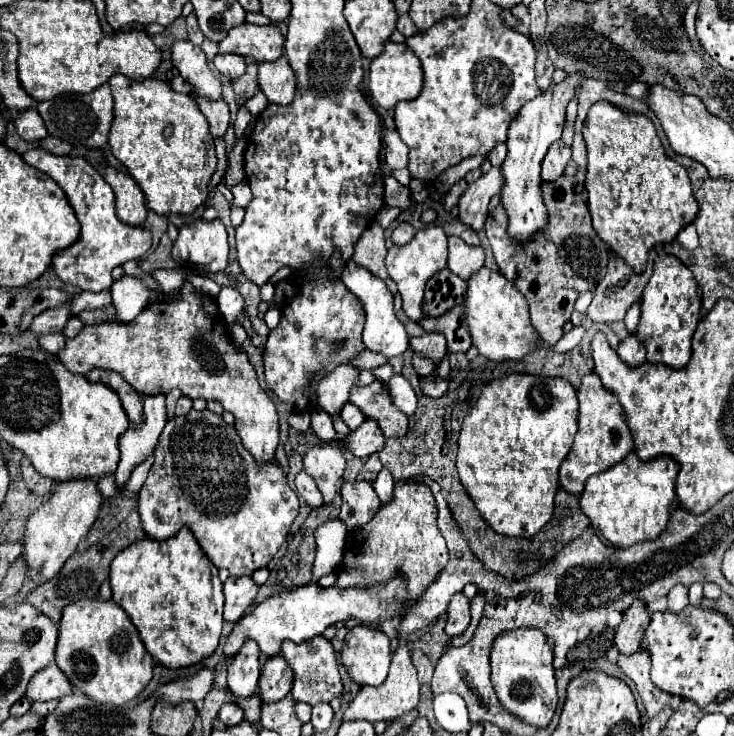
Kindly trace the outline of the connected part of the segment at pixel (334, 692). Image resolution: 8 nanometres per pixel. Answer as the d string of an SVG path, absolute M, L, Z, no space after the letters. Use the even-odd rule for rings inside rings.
M318 635L318 637L310 639L310 641L304 641L304 643L286 641L282 645L282 655L286 657L290 667L294 669L292 695L294 695L296 701L316 705L320 701L332 701L334 697L338 697L342 693L342 681L340 681L340 673L338 673L336 653L334 653L332 643L326 637Z

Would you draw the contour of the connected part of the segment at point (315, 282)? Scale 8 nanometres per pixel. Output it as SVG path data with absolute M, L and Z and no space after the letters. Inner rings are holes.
M302 269L300 271L300 291L298 295L282 307L282 319L280 325L270 331L264 351L264 371L266 371L266 383L268 387L278 395L280 401L290 403L296 411L312 411L312 395L318 381L328 375L334 367L348 363L356 353L364 351L364 343L360 341L362 329L364 329L364 307L362 303L350 293L342 281L332 283L328 279L330 269ZM338 343L344 343L344 351L336 349Z

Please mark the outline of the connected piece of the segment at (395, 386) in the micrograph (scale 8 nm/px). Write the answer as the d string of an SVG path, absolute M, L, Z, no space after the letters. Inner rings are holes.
M394 375L390 381L388 381L388 393L394 401L394 405L406 415L406 417L412 417L418 409L418 399L416 399L416 393L412 389L412 385L400 377L400 375Z

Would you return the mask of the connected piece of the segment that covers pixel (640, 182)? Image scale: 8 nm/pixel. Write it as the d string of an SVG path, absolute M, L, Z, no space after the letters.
M600 101L592 105L582 133L588 145L586 189L594 229L640 275L648 251L658 243L674 241L678 231L698 215L688 173L666 155L654 123L644 115L624 113Z

